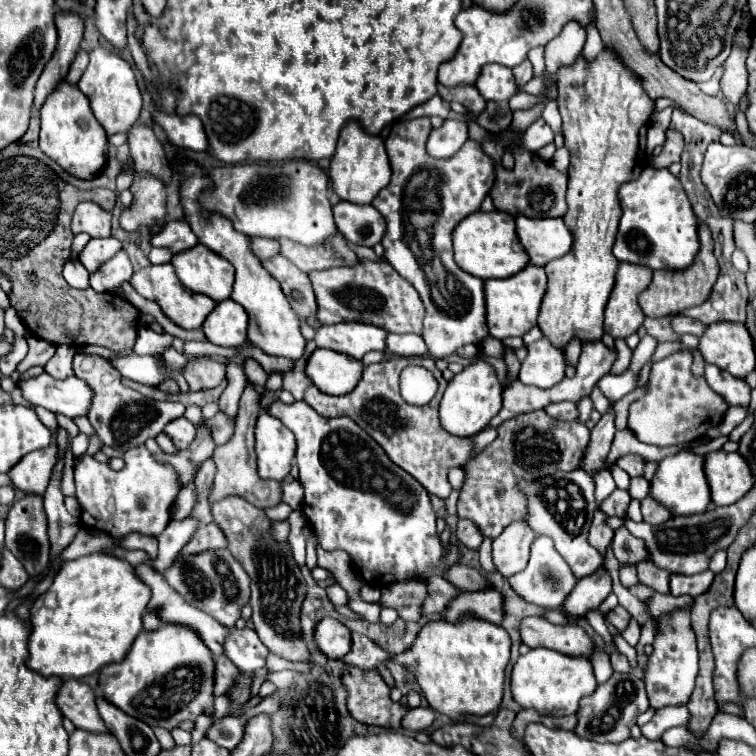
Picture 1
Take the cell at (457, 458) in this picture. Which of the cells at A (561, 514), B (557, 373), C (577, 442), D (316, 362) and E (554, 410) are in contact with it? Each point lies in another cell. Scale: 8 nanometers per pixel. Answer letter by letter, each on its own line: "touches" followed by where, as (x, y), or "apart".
A: apart
B: apart
C: touches (468, 461)
D: touches (338, 394)
E: apart

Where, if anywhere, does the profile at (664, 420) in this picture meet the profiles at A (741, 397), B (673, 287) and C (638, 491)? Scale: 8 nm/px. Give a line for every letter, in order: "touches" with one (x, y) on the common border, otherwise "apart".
A: touches (715, 391)
B: apart
C: apart

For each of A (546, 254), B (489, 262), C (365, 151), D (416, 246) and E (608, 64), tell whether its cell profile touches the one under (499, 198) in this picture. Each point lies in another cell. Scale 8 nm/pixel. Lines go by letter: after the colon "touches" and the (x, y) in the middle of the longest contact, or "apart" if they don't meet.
A: touches (537, 218)
B: touches (505, 212)
C: apart
D: touches (494, 178)
E: touches (565, 194)

